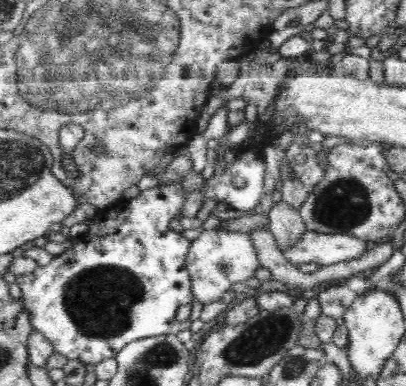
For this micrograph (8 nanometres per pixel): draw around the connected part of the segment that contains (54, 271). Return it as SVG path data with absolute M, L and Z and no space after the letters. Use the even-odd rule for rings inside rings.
M158 185L158 188L150 188L144 190L141 194L134 198L134 200L126 201L126 204L112 205L112 208L103 208L97 210L96 214L90 220L90 230L80 235L80 240L76 240L76 244L72 250L64 252L59 256L55 256L52 262L47 266L40 266L34 272L24 275L16 276L16 284L21 288L25 294L25 306L28 308L29 321L33 326L33 330L42 333L52 344L55 352L59 352L67 356L69 360L80 360L87 364L97 365L108 358L115 358L115 356L130 342L140 340L142 338L158 337L162 335L176 335L177 332L188 330L190 324L194 320L200 319L200 312L202 312L203 305L193 297L192 281L190 274L186 269L186 258L190 248L191 241L186 239L181 233L172 231L168 224L170 220L182 210L184 207L184 198L182 196L182 188L176 185ZM182 304L192 304L192 312L186 321L179 322L176 320L176 312Z

